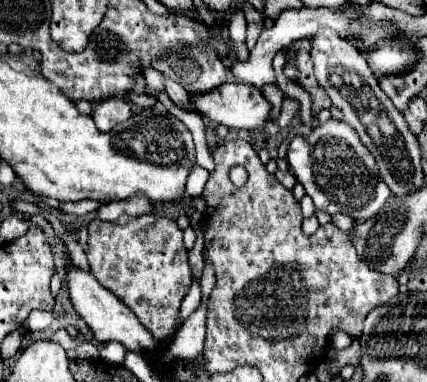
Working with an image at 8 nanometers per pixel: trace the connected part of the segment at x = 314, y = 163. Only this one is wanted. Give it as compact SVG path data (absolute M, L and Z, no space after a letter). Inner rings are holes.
M337 118L319 124L309 136L295 136L289 144L287 158L293 174L313 198L317 210L331 216L341 212L355 220L369 220L377 210L381 210L389 196L389 188L379 180L373 154L361 144L357 132Z

